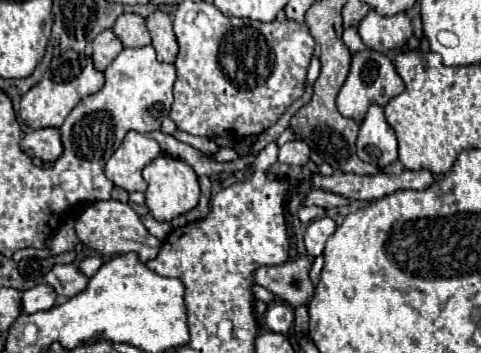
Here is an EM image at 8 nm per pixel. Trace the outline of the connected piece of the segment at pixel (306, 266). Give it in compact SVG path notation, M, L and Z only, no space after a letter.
M298 258L280 266L264 266L256 270L256 284L270 290L274 296L296 308L310 304L314 298L314 282L310 280L310 260Z

